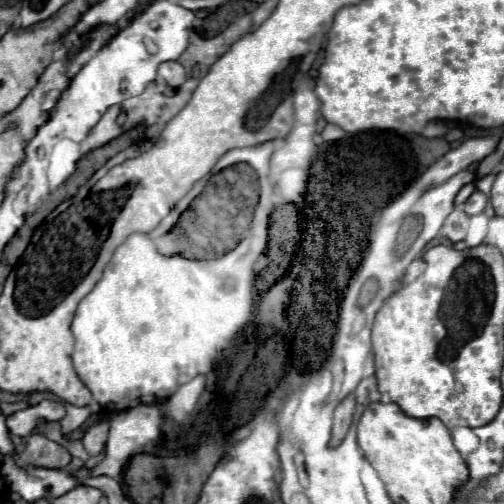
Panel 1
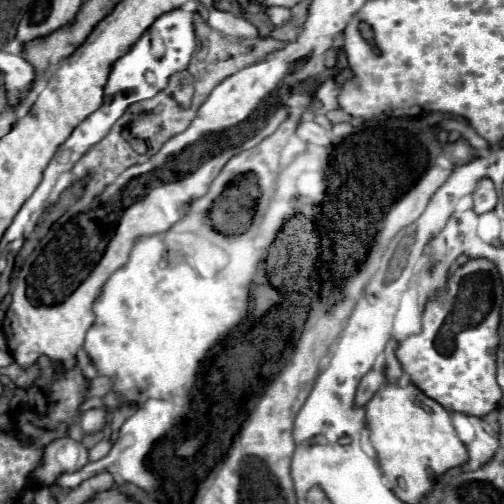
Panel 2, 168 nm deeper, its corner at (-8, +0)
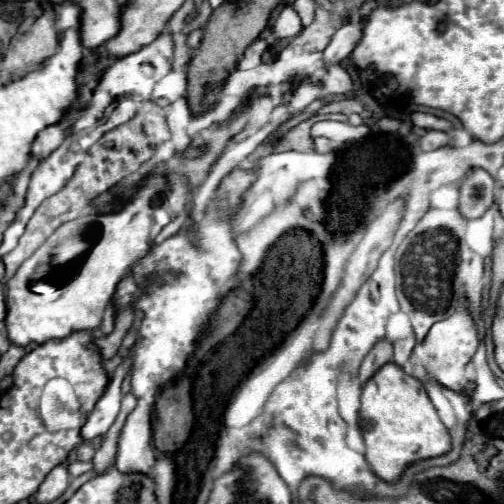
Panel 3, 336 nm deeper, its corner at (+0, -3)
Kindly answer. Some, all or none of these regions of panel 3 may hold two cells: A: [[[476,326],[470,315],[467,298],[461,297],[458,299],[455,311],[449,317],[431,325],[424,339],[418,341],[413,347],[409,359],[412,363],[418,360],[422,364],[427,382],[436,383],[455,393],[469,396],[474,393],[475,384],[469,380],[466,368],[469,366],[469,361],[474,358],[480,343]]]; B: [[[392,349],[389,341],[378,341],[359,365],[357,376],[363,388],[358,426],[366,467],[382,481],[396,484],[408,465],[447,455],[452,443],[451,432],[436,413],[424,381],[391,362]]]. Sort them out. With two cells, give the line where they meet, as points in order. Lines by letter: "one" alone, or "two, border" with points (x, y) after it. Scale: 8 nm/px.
A: one
B: two, border (390, 362), (386, 362), (363, 386)

